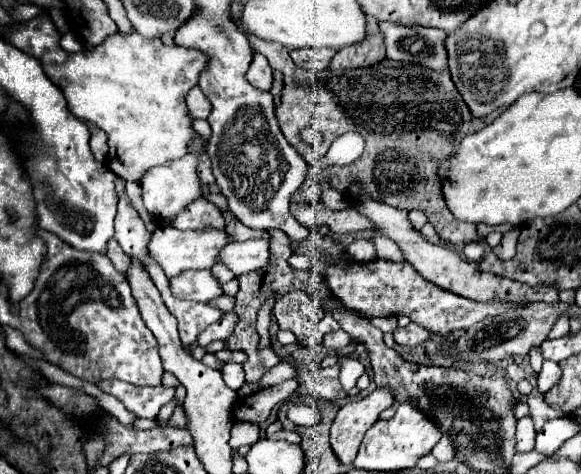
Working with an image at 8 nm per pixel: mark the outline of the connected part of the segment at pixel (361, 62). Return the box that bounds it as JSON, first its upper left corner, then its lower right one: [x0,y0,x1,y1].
[330,18,386,70]

